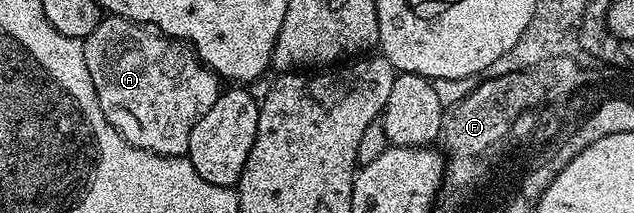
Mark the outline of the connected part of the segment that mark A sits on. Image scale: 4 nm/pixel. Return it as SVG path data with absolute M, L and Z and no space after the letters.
M115 16L101 17L98 28L94 28L83 43L86 68L90 72L90 80L94 80L98 104L109 124L131 146L155 154L187 155L194 124L214 108L214 100L218 100L222 92L221 79L197 58L196 51L186 42L161 36L155 29Z

